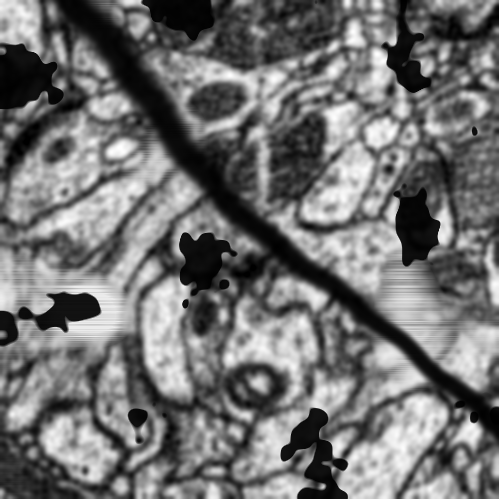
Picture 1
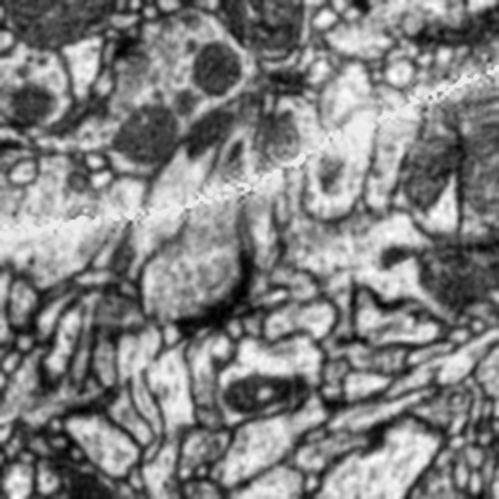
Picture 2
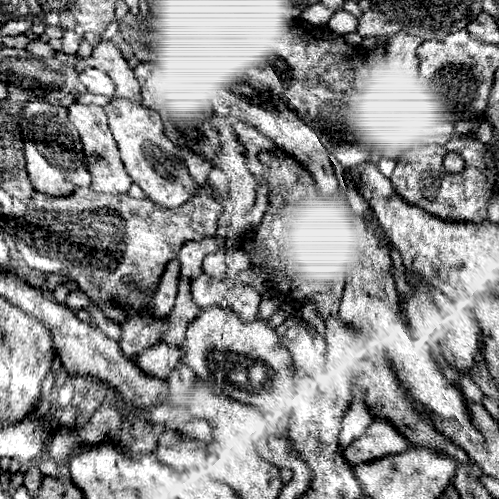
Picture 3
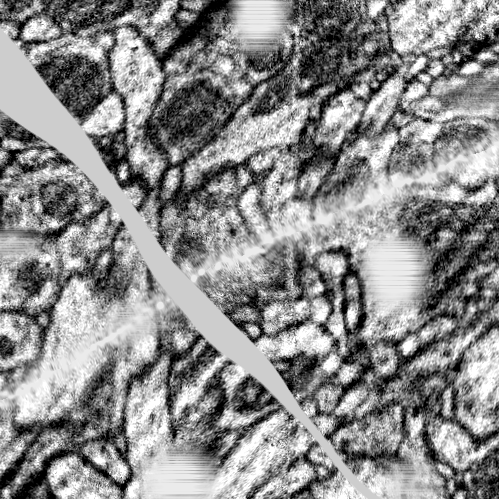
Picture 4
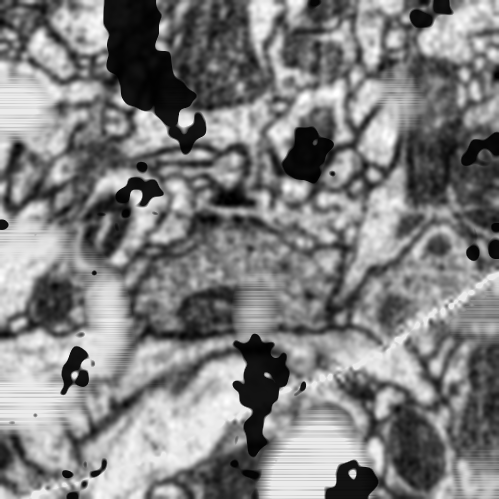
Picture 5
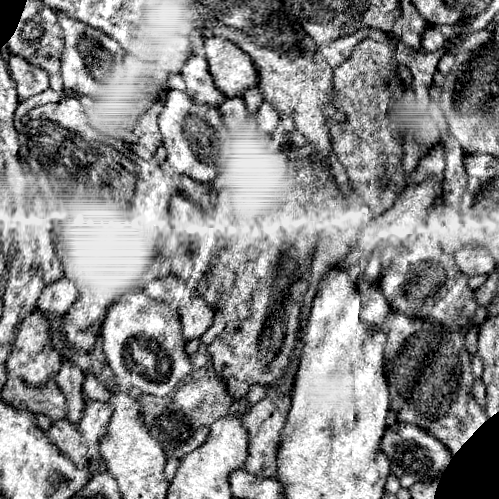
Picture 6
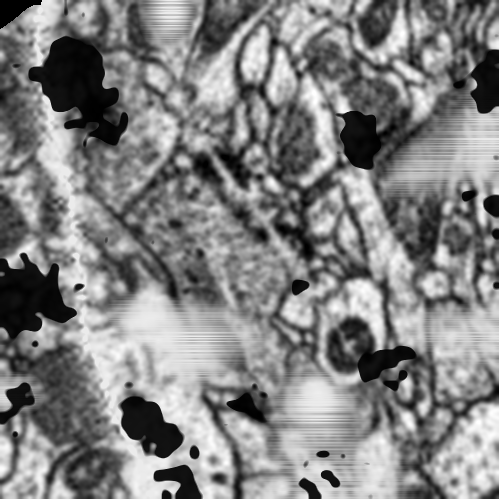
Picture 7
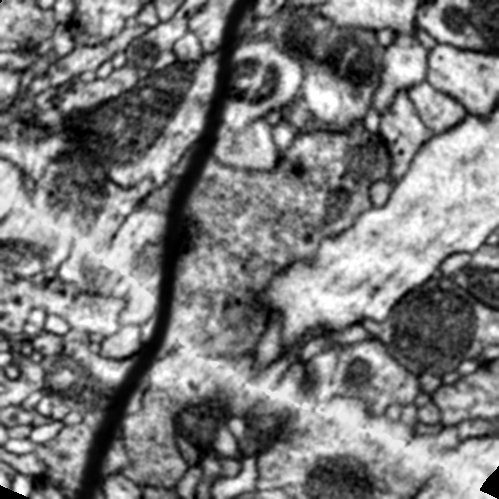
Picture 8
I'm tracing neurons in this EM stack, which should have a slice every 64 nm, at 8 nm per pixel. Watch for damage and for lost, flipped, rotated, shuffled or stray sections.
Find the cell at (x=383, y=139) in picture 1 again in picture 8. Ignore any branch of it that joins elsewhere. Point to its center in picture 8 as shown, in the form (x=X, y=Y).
(x=48, y=343)

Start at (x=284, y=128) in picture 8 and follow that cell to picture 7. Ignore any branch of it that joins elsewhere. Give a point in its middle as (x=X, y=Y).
(x=295, y=336)

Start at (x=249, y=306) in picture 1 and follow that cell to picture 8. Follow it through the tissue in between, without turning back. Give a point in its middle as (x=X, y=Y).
(x=243, y=84)

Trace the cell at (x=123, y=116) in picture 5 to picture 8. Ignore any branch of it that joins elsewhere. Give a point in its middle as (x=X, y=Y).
(x=187, y=48)

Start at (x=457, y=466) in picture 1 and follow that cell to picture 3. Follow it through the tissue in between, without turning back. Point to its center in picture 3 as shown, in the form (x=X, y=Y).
(x=33, y=479)

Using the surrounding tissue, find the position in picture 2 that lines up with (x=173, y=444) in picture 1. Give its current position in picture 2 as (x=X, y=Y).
(x=171, y=444)

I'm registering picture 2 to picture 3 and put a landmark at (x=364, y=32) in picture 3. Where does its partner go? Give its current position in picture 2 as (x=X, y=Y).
(x=127, y=30)

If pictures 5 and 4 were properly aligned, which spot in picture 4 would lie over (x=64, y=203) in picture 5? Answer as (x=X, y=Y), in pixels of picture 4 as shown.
(x=317, y=411)

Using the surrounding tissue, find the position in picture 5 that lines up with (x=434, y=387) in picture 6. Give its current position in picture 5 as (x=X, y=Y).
(x=236, y=492)

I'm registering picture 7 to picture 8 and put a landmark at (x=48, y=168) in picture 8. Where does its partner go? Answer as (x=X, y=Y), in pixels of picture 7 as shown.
(x=417, y=98)

